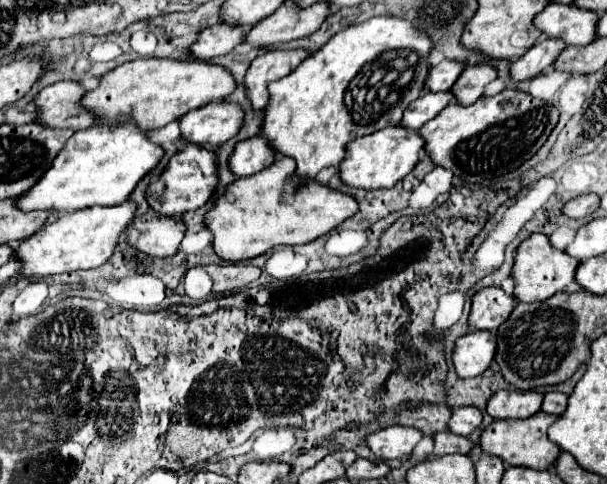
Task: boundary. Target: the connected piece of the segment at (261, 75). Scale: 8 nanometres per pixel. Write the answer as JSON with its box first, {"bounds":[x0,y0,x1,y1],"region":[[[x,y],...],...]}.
{"bounds":[245,49,309,109],"region":[[[269,49],[257,55],[245,75],[247,95],[251,99],[253,109],[263,109],[269,103],[269,91],[267,85],[271,81],[283,79],[289,75],[303,59],[307,59],[309,53],[305,49]]]}

